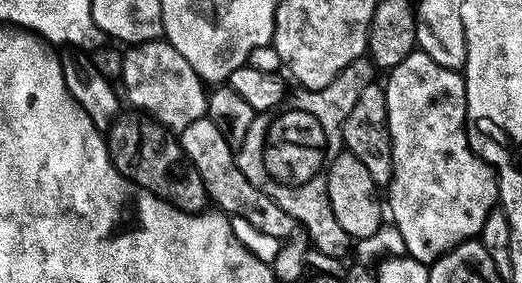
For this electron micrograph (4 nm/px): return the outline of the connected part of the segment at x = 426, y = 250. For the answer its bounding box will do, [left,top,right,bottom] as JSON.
[384,51,499,263]

